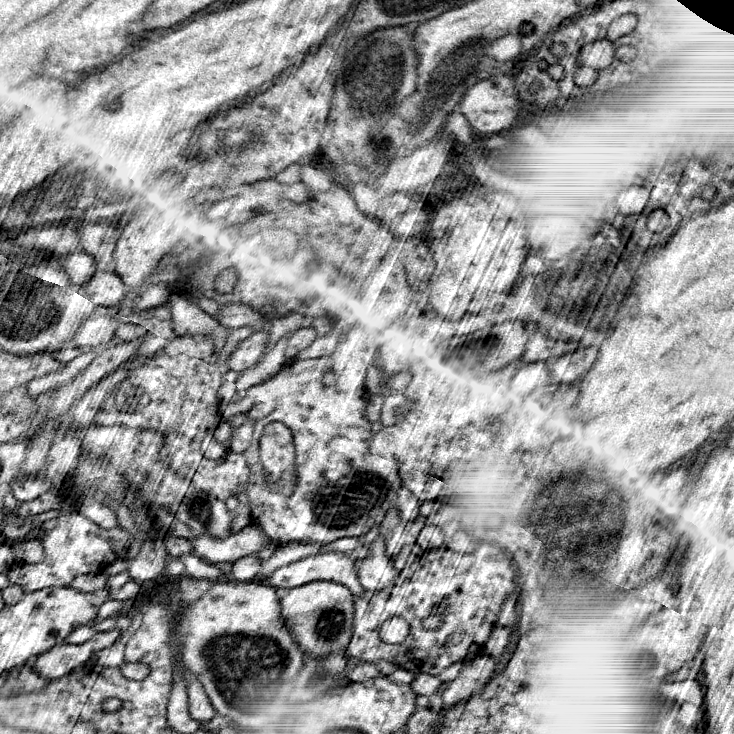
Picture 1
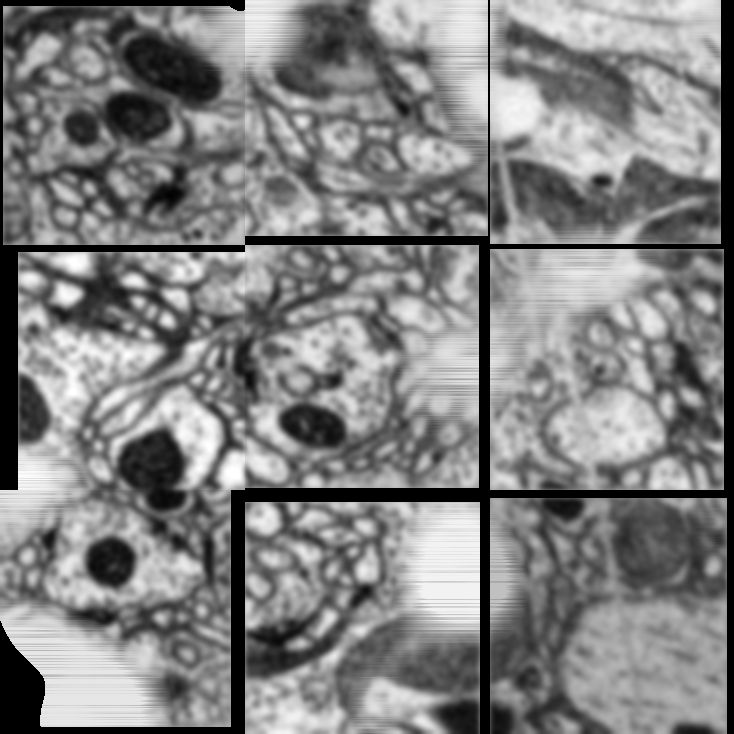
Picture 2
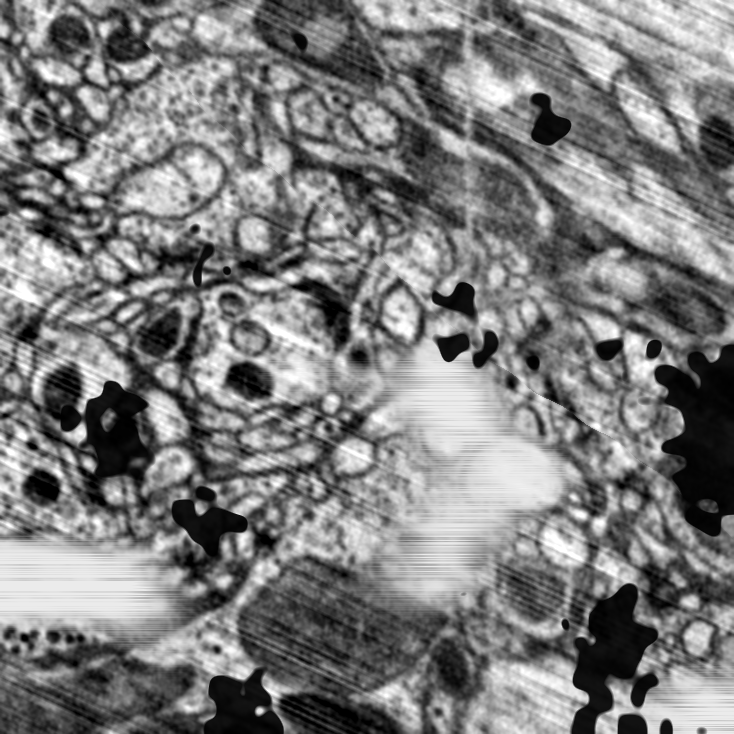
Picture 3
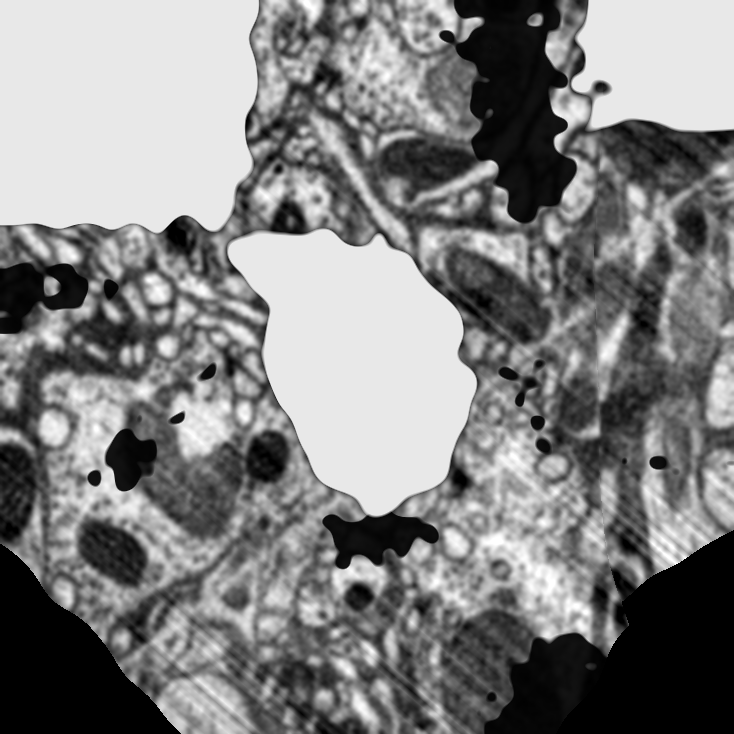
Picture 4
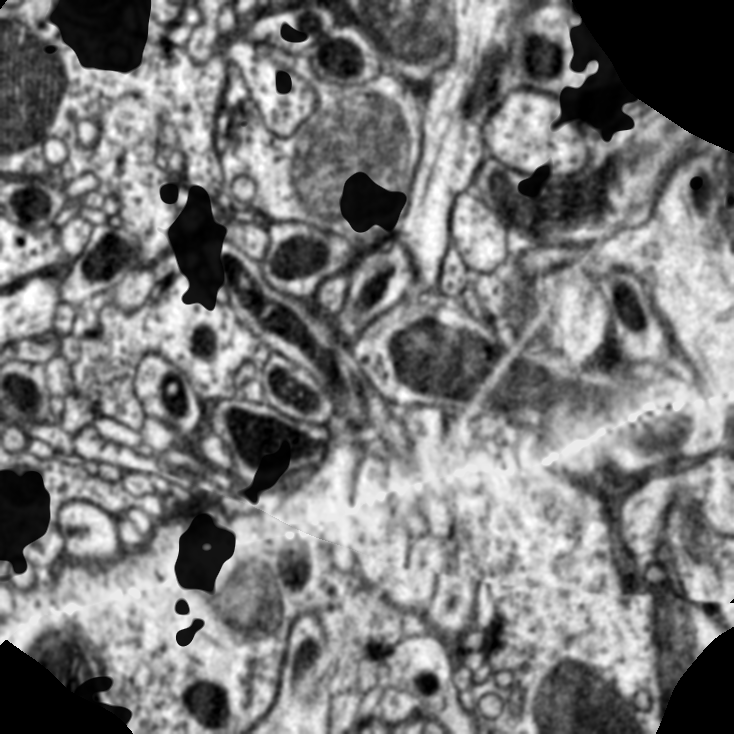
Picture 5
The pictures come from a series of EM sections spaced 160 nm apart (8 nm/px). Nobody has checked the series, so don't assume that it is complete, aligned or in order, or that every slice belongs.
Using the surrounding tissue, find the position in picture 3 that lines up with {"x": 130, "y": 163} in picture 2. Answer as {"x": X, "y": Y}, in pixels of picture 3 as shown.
{"x": 109, "y": 77}

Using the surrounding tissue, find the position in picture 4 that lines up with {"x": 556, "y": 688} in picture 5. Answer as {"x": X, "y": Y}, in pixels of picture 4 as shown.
{"x": 478, "y": 643}

